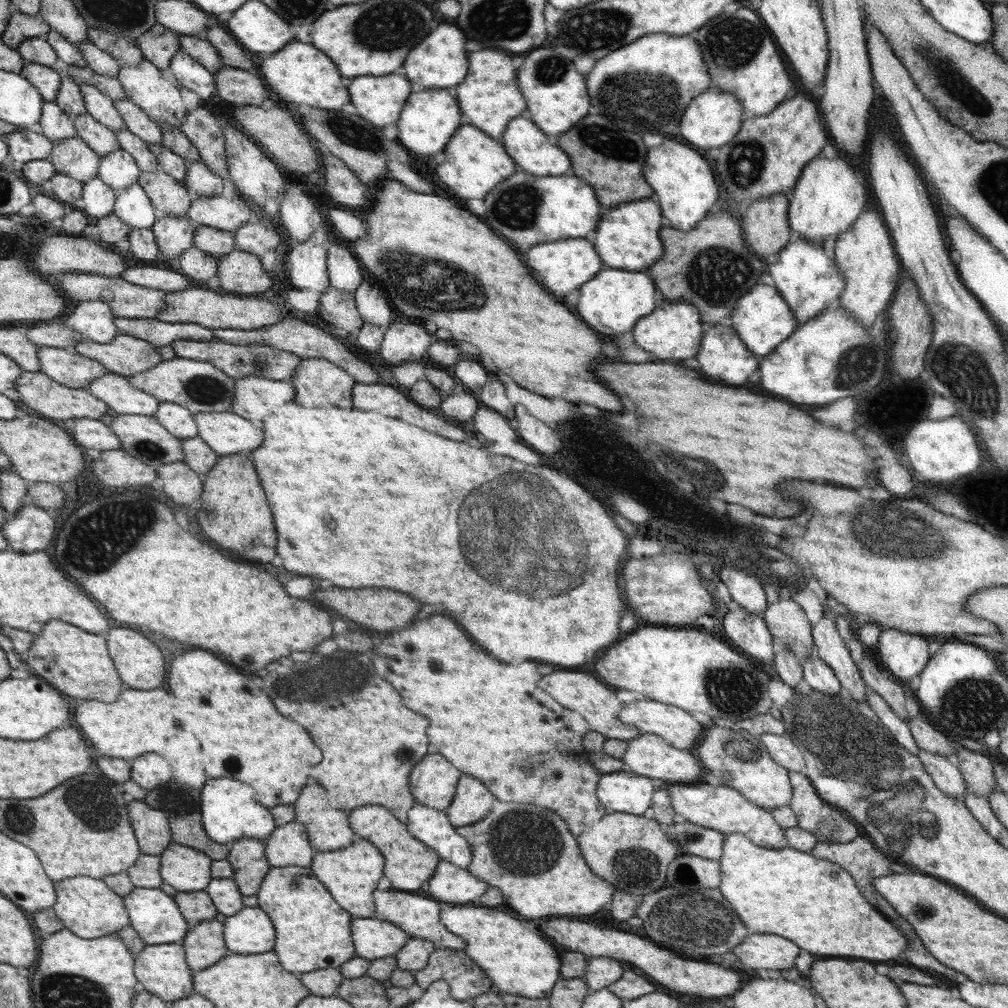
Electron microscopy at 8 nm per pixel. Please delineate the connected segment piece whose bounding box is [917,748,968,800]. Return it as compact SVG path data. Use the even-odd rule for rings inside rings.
M918 748L917 756L925 768L933 777L935 784L942 789L947 796L960 798L968 791L962 773L958 765L948 759L948 756L938 756L935 753L926 752Z

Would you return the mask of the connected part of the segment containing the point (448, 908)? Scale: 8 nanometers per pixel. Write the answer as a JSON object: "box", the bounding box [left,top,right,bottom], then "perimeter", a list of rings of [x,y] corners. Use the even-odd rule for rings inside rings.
{"box":[440,903,561,999],"perimeter":[[[443,903],[440,913],[442,923],[467,941],[464,952],[487,973],[498,992],[531,999],[551,995],[556,980],[560,980],[561,958],[556,946],[540,936],[534,924],[516,920],[494,908],[456,906],[456,903]]]}

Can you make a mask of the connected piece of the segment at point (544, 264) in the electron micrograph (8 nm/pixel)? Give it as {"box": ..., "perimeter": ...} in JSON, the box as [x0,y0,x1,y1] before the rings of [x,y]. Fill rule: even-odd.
{"box":[526,237,604,296],"perimeter":[[[580,237],[578,240],[560,240],[556,244],[540,244],[532,246],[526,252],[528,264],[532,264],[532,272],[556,292],[556,296],[566,296],[568,292],[580,288],[589,280],[595,278],[604,266],[603,258],[600,258],[598,250],[594,250],[594,244]]]}

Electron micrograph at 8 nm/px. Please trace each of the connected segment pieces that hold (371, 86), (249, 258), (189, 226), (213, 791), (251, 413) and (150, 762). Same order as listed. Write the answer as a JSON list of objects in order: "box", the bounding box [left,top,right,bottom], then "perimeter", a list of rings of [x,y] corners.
[{"box":[350,76,414,127],"perimeter":[[[357,76],[350,84],[351,103],[356,114],[376,127],[396,124],[414,90],[407,76]]]},{"box":[217,251,272,296],"perimeter":[[[235,251],[217,260],[217,276],[226,293],[250,296],[265,293],[272,286],[272,278],[262,267],[261,258],[248,252]]]},{"box":[153,215,198,259],"perimeter":[[[159,215],[153,230],[160,254],[168,259],[177,259],[185,251],[194,246],[195,231],[198,226],[184,217],[170,217]]]},{"box":[198,780,278,844],"perimeter":[[[208,780],[200,791],[200,802],[198,812],[202,815],[203,827],[208,836],[218,844],[230,844],[232,841],[240,839],[266,839],[272,836],[275,828],[278,826],[274,814],[267,806],[260,805],[260,802],[254,800],[252,788],[248,784],[242,784],[238,780]]]},{"box":[231,376,295,423],"perimeter":[[[245,376],[243,379],[235,379],[234,406],[231,412],[260,423],[284,403],[292,402],[294,397],[295,390],[291,381]]]},{"box":[130,754,174,791],"perimeter":[[[148,754],[131,760],[130,778],[146,791],[174,778],[174,772],[170,772],[171,766],[168,766],[168,762],[158,754]]]}]

